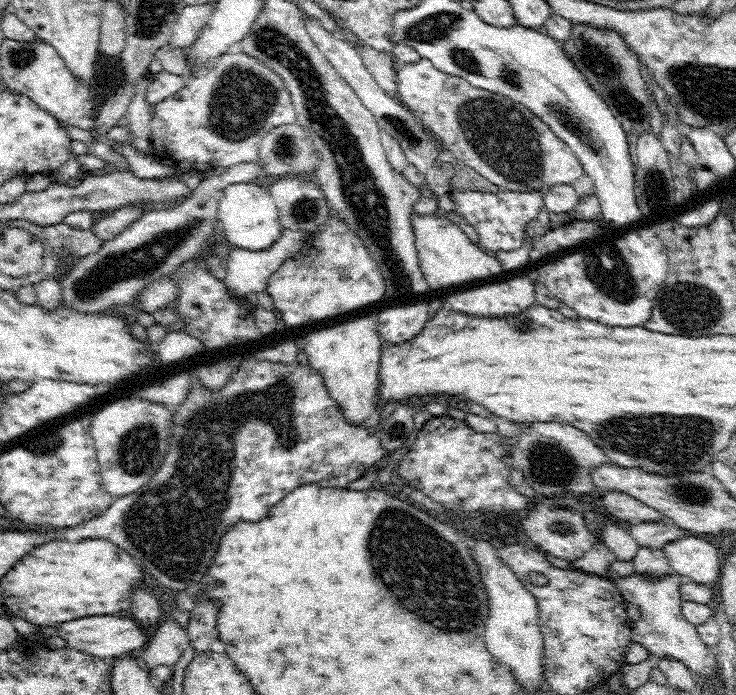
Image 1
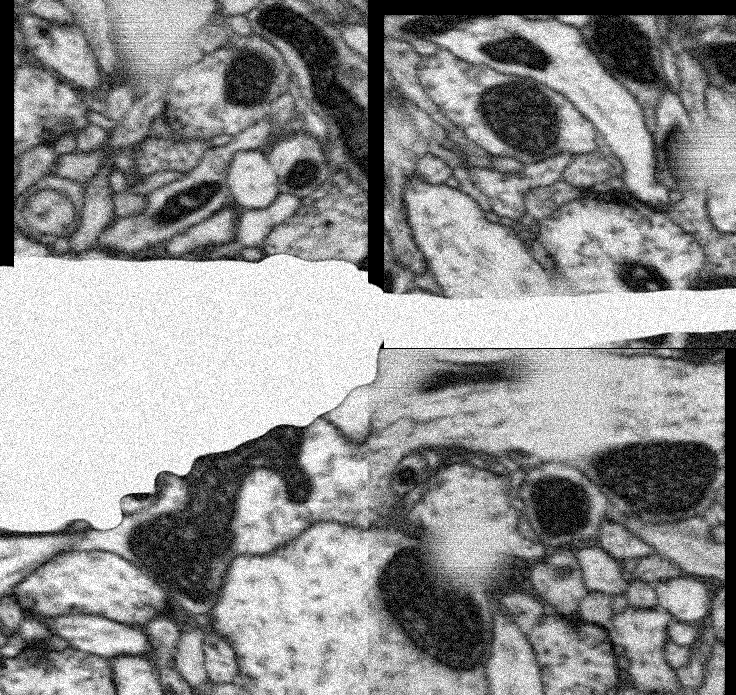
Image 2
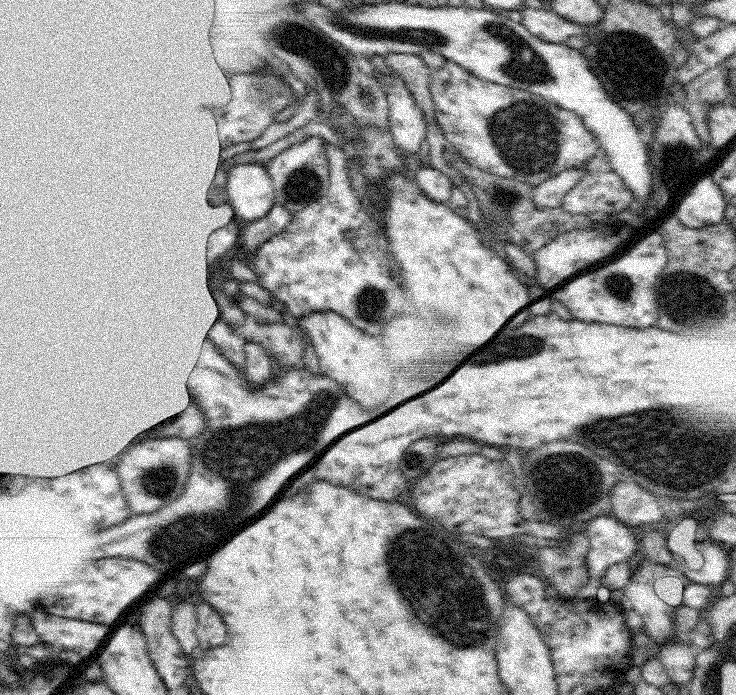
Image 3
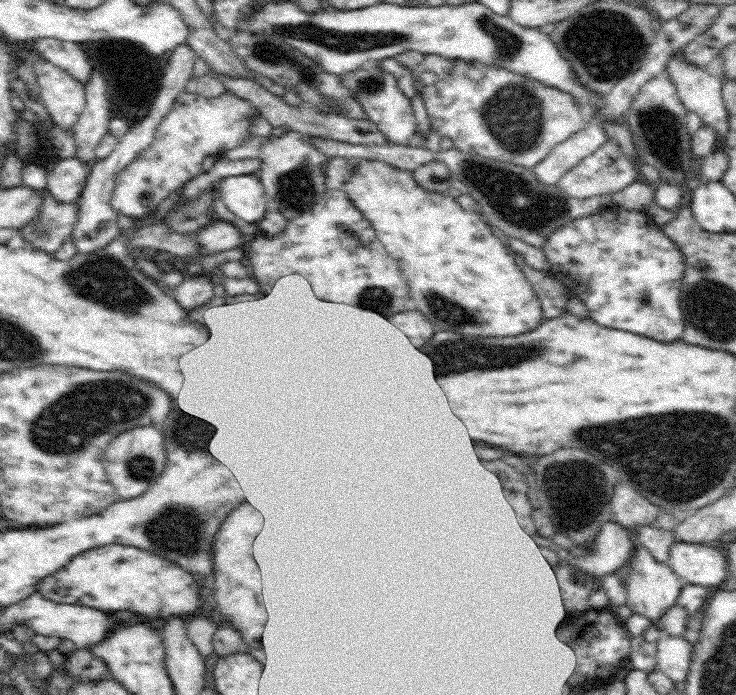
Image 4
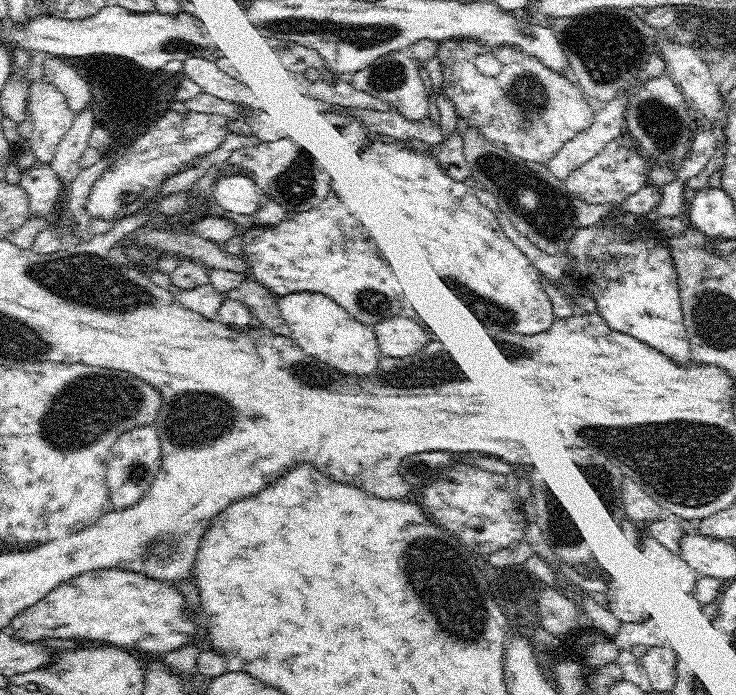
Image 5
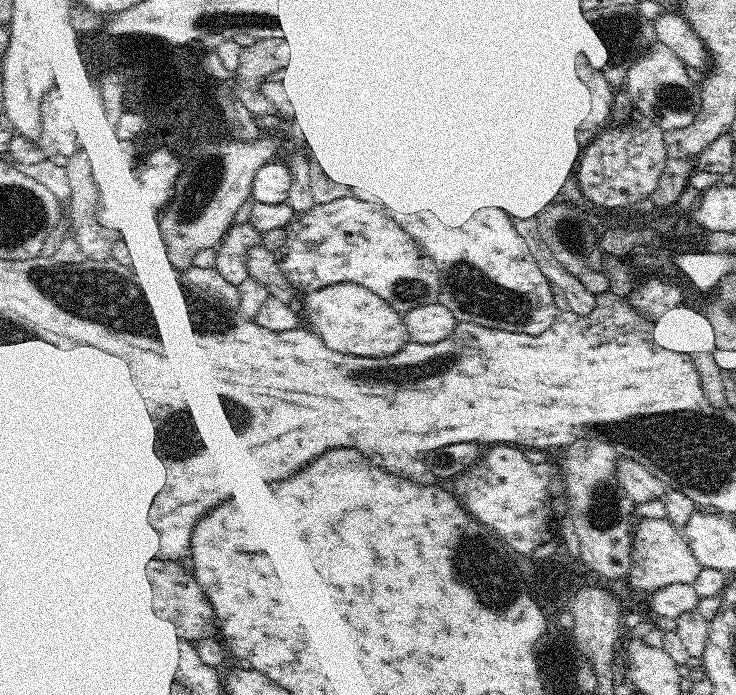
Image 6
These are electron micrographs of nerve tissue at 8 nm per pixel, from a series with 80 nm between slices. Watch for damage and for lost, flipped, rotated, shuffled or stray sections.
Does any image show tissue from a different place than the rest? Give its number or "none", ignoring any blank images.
none

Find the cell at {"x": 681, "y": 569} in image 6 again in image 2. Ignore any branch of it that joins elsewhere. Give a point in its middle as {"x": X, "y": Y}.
{"x": 642, "y": 633}

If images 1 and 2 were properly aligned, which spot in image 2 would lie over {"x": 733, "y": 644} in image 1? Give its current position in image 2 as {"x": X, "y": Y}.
{"x": 717, "y": 691}

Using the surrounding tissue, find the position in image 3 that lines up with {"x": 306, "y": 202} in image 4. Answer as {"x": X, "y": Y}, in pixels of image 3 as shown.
{"x": 315, "y": 193}

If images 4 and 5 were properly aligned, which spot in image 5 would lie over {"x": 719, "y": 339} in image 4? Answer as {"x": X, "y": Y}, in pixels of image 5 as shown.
{"x": 717, "y": 348}

